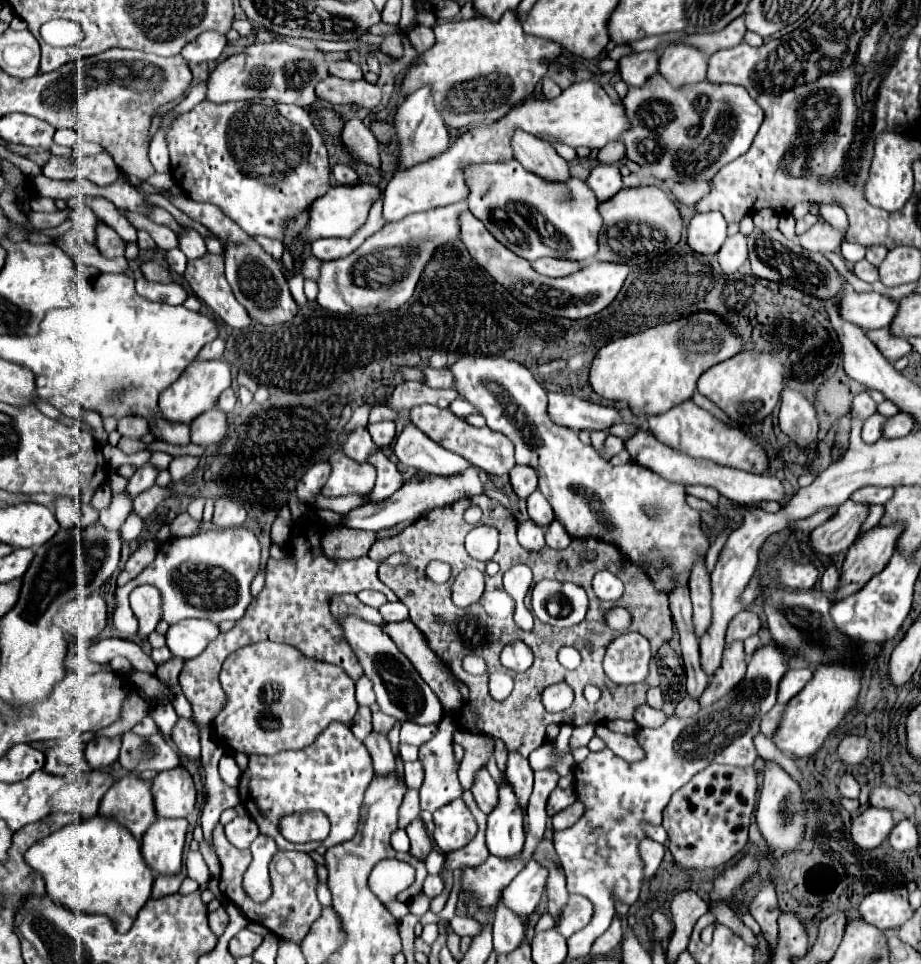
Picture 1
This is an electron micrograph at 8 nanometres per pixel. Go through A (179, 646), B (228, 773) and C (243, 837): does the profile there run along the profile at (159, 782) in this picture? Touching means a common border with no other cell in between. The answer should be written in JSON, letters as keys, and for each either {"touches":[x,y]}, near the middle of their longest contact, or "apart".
{"A":"apart","B":"apart","C":"apart"}

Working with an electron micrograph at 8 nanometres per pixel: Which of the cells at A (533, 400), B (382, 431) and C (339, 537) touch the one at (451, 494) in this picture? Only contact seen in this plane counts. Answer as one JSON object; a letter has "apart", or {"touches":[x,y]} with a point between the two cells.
{"A":"apart","B":"apart","C":{"touches":[358,529]}}

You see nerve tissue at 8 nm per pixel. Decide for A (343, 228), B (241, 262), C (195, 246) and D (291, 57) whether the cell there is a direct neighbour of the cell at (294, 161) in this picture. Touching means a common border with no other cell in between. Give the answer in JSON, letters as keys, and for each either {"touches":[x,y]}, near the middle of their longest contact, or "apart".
{"A":{"touches":[322,195]},"B":{"touches":[220,210]},"C":"apart","D":{"touches":[256,98]}}

